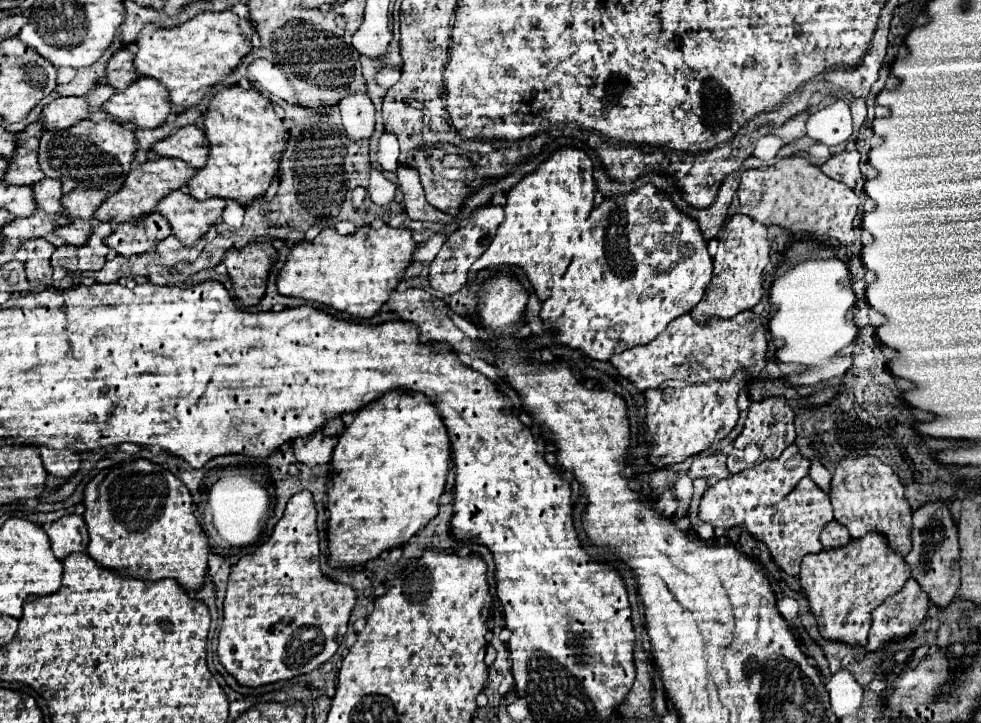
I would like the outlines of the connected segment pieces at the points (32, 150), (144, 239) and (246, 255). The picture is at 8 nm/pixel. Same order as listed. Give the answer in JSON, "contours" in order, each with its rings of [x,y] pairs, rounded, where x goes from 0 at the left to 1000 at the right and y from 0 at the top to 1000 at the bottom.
{"contours":[[[[33,169],[33,177],[24,177],[18,183],[16,194],[16,210],[10,219],[8,227],[8,243],[4,243],[6,254],[37,254],[45,246],[43,235],[39,232],[37,213],[39,213],[39,194],[43,188],[45,177],[39,169]]],[[[155,293],[147,304],[120,310],[118,318],[108,329],[110,343],[133,357],[157,343],[159,335],[173,326],[173,310],[161,293]]],[[[255,335],[245,346],[230,349],[228,365],[236,387],[241,412],[249,423],[259,423],[271,404],[271,382],[283,349],[273,335]]]]}

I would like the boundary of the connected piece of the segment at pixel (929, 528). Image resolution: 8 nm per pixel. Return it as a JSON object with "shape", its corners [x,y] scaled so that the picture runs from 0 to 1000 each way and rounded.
{"shape":[[[944,694],[930,711],[930,761],[922,772],[930,783],[930,799],[942,813],[956,841],[964,841],[979,813],[977,728],[966,694]]]}

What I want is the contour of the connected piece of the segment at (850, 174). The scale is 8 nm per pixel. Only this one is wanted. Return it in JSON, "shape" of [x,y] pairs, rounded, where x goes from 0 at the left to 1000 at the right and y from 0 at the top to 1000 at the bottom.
{"shape":[[[871,207],[871,210],[856,210],[856,213],[850,213],[844,224],[838,227],[838,238],[848,243],[850,249],[856,249],[860,254],[864,254],[866,260],[873,257],[875,246],[877,246],[877,213]]]}

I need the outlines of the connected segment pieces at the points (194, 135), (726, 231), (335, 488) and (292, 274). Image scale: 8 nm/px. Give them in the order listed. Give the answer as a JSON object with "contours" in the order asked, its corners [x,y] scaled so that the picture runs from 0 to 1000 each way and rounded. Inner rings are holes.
{"contours":[[[[186,174],[177,185],[159,196],[155,207],[159,216],[183,219],[190,227],[196,227],[196,232],[206,232],[212,216],[212,194],[202,174]]],[[[748,296],[740,313],[736,313],[736,329],[732,332],[732,349],[728,354],[728,379],[726,387],[716,409],[716,415],[705,426],[705,440],[712,445],[718,445],[720,440],[746,440],[748,434],[769,426],[777,409],[777,376],[785,362],[785,332],[781,329],[781,315],[773,304],[765,304],[765,299]]],[[[400,539],[387,553],[373,559],[363,570],[361,584],[349,598],[338,636],[334,661],[334,761],[340,783],[371,780],[391,761],[414,752],[444,711],[449,686],[455,672],[457,636],[461,614],[455,589],[438,553],[428,542]]],[[[393,310],[387,313],[385,318],[379,313],[369,313],[355,326],[345,324],[343,315],[330,315],[320,332],[308,332],[296,343],[296,351],[281,382],[281,396],[287,409],[324,418],[345,432],[353,432],[359,440],[379,440],[408,390],[414,368],[420,362],[420,349],[424,346],[424,340],[426,337],[422,335],[418,318],[398,315]]]]}

